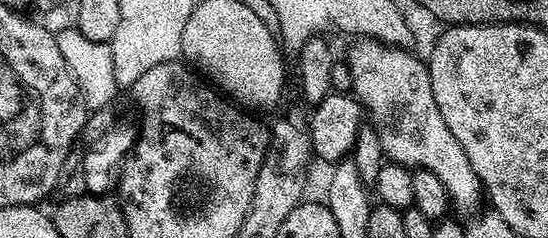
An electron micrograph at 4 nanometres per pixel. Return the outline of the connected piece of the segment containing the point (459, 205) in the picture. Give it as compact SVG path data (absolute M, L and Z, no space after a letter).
M370 36L356 42L345 54L352 72L353 94L375 127L384 155L402 166L436 173L445 184L445 192L449 192L454 213L474 215L478 206L484 205L485 191L473 164L469 164L469 156L465 156L465 148L457 144L457 136L449 132L449 124L437 108L427 62L414 58L410 49L388 46Z

